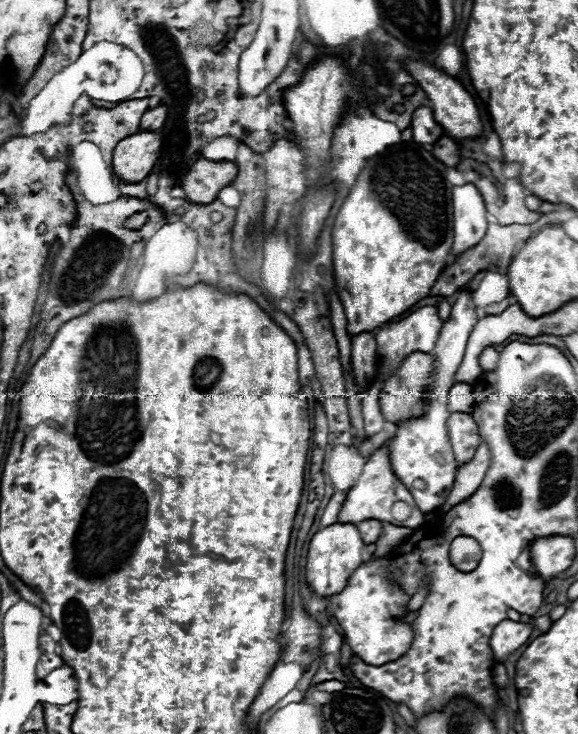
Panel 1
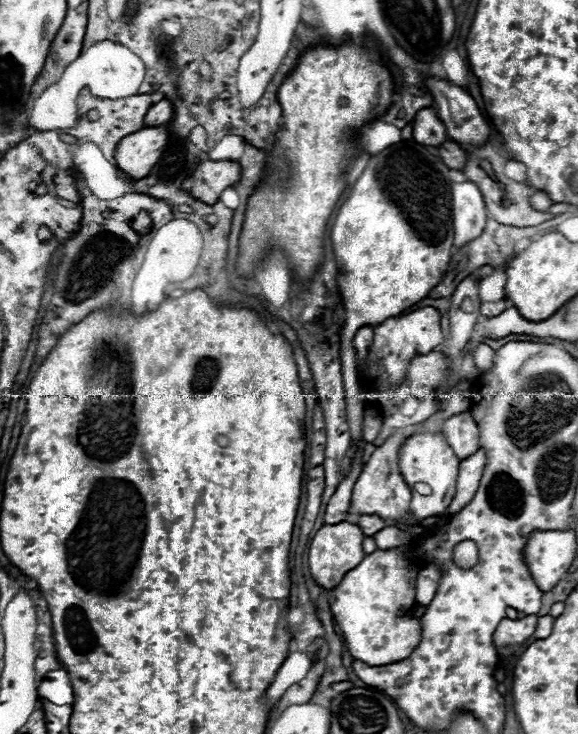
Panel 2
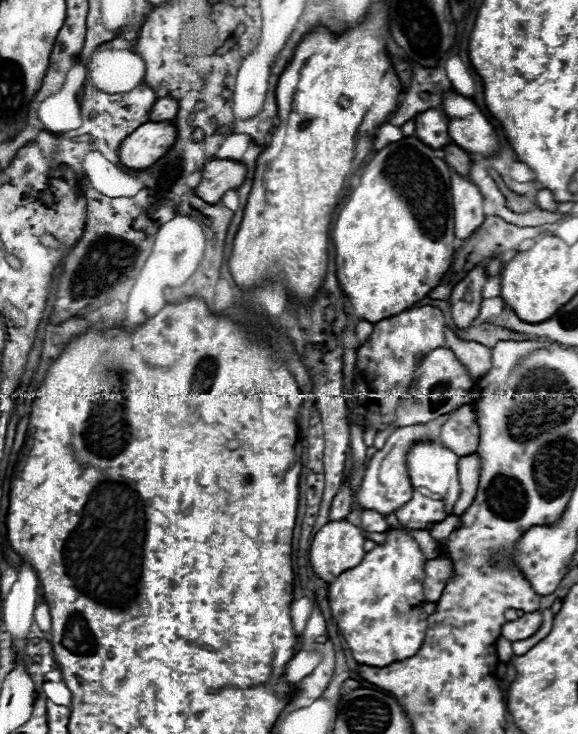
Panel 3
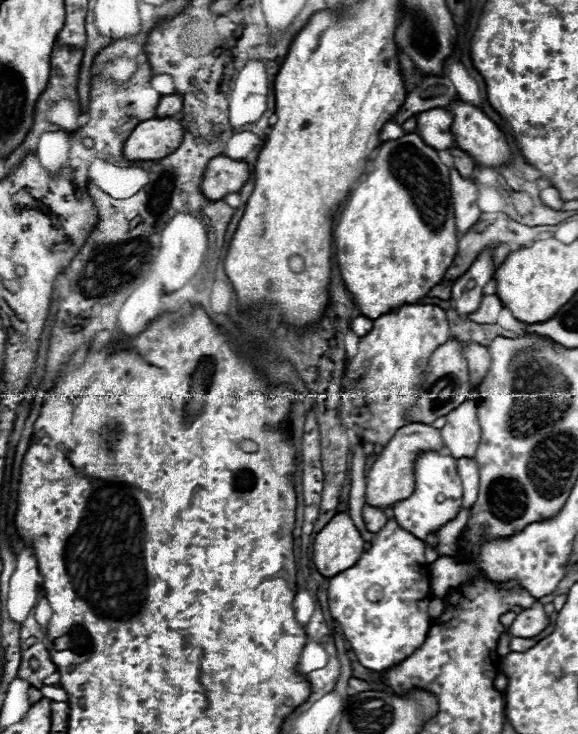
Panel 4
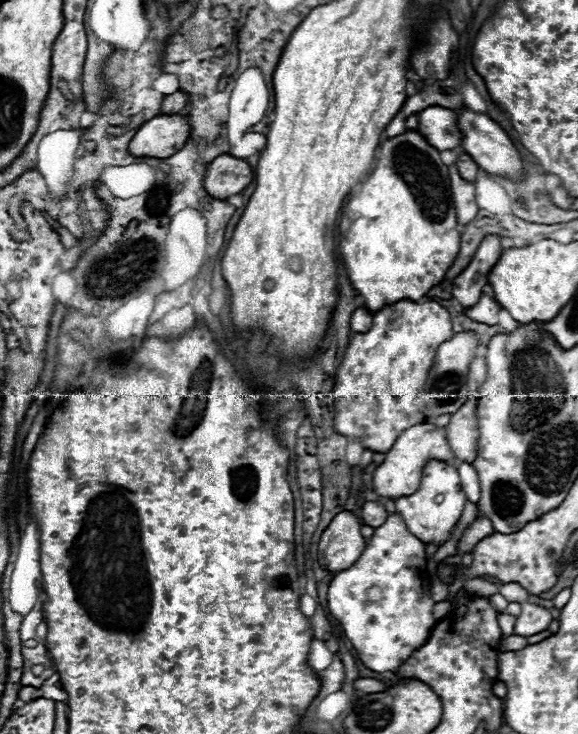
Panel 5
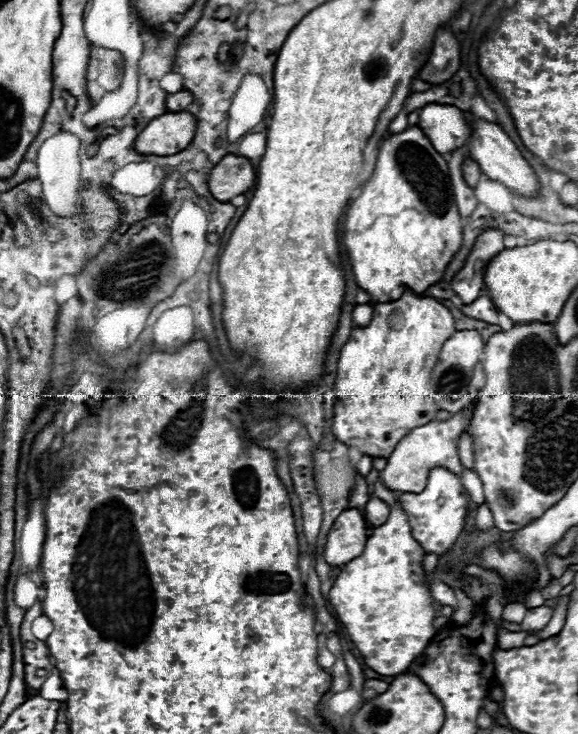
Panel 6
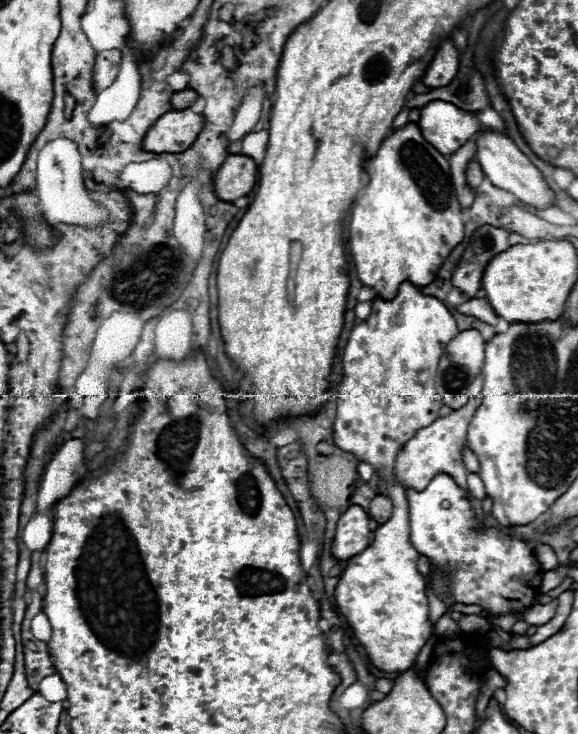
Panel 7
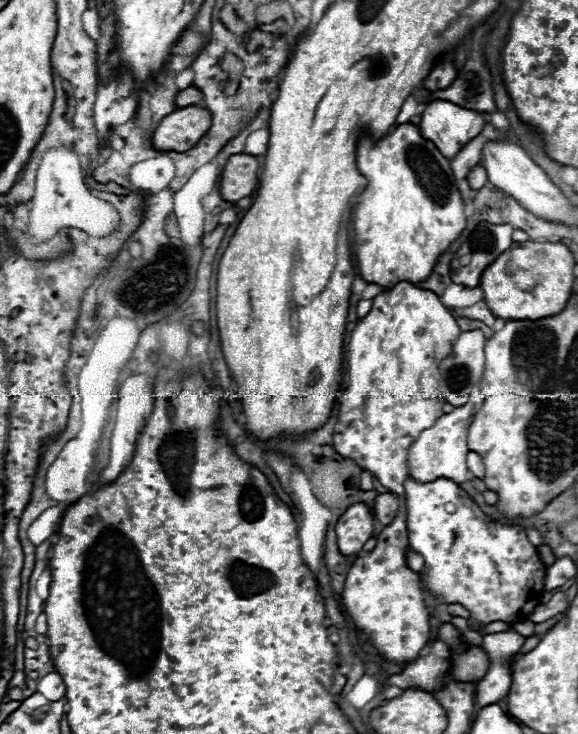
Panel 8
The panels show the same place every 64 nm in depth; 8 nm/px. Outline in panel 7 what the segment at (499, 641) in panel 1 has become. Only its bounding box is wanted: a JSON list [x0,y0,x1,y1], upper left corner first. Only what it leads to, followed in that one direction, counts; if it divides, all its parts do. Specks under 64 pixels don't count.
[524,600,558,626]

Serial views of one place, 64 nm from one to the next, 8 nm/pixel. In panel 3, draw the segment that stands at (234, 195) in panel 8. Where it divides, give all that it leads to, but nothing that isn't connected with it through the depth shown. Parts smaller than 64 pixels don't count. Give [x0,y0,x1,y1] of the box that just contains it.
[196,158,246,204]

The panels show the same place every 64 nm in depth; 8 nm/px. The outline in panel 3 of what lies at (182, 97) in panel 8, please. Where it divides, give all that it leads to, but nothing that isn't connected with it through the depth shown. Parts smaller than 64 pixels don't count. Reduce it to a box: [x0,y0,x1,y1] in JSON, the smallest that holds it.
[150,96,178,122]

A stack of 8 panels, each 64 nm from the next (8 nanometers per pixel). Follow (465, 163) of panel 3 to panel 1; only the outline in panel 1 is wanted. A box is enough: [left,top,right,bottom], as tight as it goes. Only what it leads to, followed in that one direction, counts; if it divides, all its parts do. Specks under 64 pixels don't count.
[432,136,460,168]

